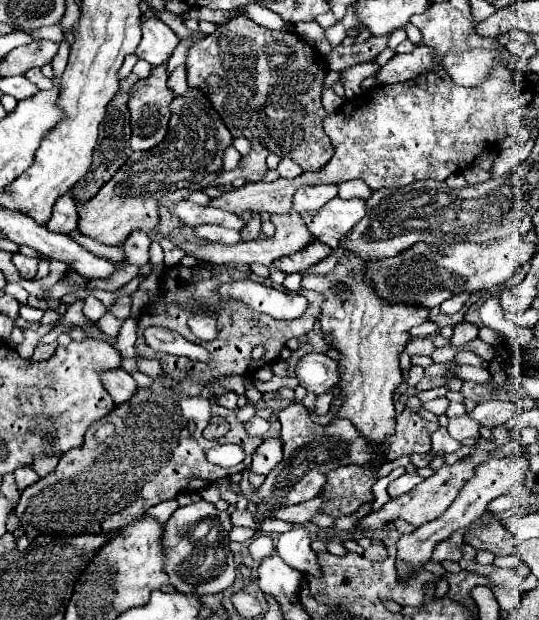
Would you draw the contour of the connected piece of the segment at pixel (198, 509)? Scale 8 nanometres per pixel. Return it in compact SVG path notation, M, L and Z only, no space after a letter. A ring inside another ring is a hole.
M201 500L183 508L177 508L163 524L163 550L165 572L177 592L183 594L217 594L229 588L235 580L233 552L229 550L231 518L227 512L217 510L213 504Z

